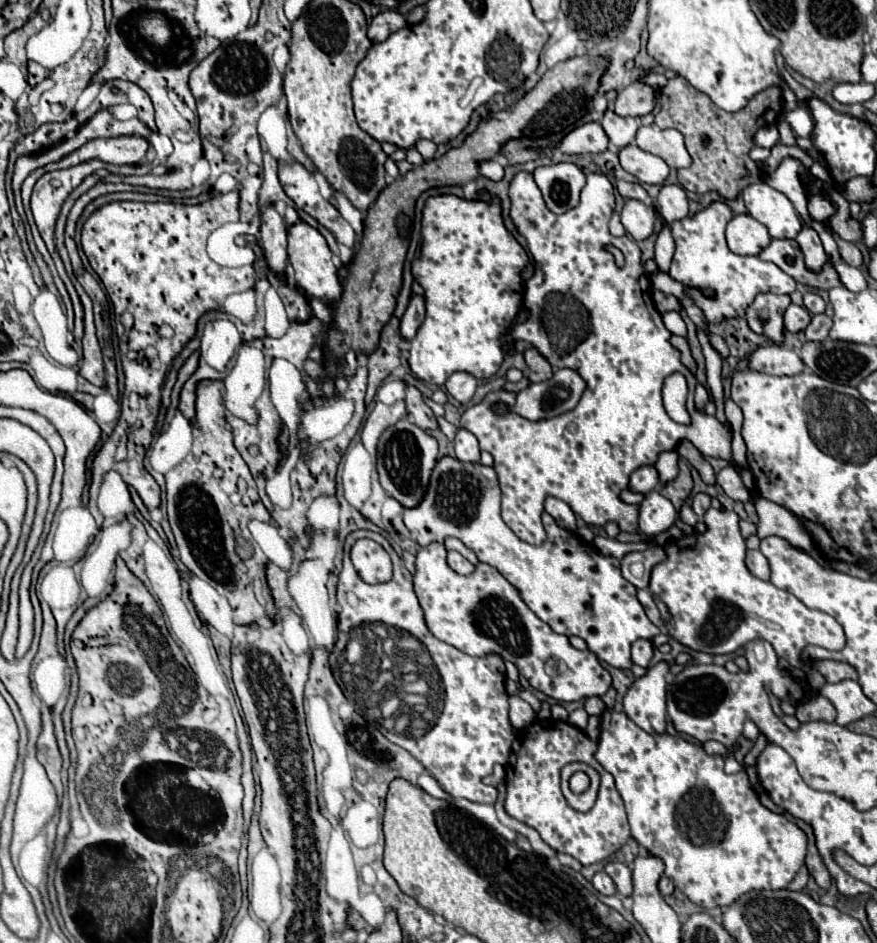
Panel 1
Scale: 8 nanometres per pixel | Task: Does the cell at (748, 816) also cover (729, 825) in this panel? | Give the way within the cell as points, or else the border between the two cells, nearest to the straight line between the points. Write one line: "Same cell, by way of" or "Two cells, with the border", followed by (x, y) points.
Same cell, by way of (739, 825)

